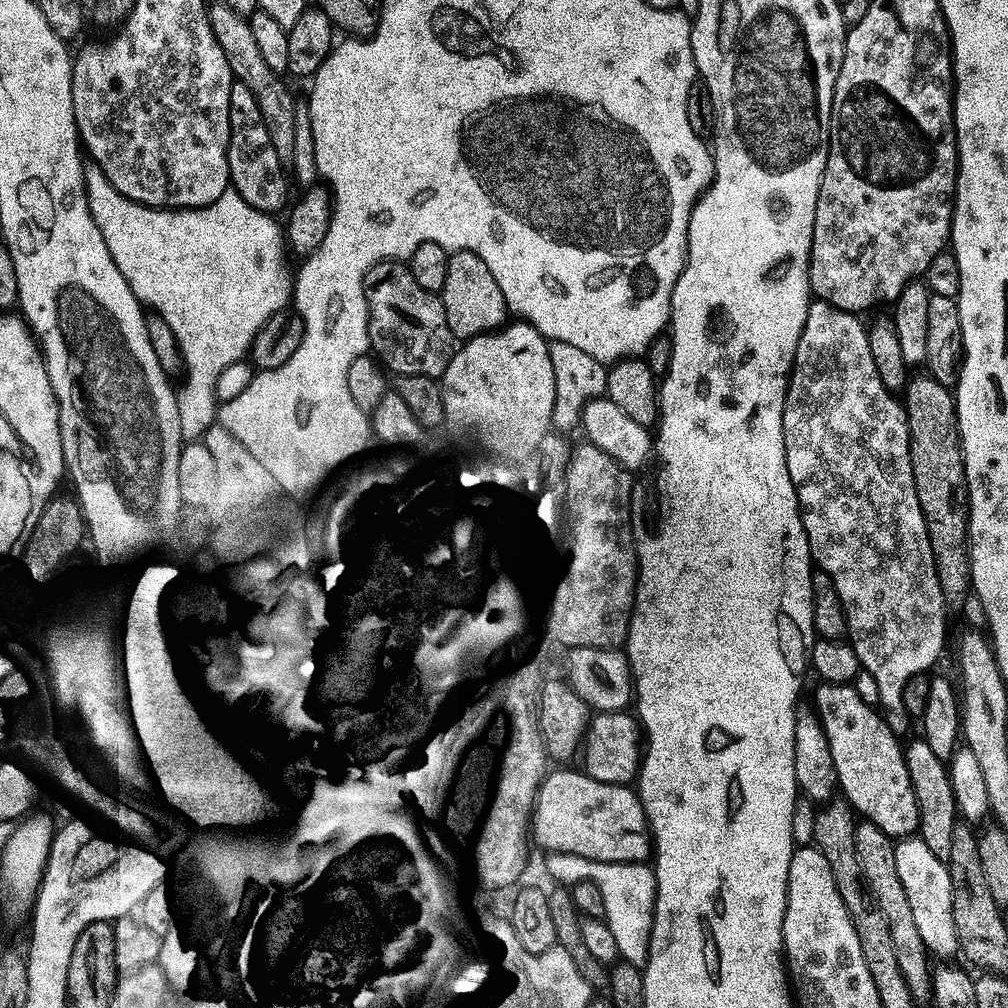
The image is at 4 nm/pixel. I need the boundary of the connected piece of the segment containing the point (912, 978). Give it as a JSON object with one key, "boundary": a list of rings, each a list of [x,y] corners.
{"boundary":[[[867,822],[857,823],[856,841],[867,891],[871,892],[882,914],[886,914],[886,922],[892,926],[894,950],[898,954],[898,966],[902,966],[902,978],[906,978],[906,986],[910,986],[916,1001],[933,999],[934,972],[931,967],[928,969],[929,950],[922,934],[918,934],[918,922],[914,922],[914,910],[910,907],[910,898],[906,898],[906,886],[902,886],[902,878],[898,875],[897,841]]]}

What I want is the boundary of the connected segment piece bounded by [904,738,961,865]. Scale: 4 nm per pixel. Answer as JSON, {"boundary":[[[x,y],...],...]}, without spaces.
{"boundary":[[[916,738],[916,741],[914,741],[912,745],[910,743],[907,745],[904,757],[908,763],[908,769],[910,770],[910,782],[914,782],[914,794],[918,798],[918,810],[920,811],[919,839],[924,840],[926,846],[930,846],[931,852],[935,854],[943,864],[949,865],[953,853],[955,826],[961,819],[960,808],[956,804],[949,765],[942,758],[938,758],[938,754],[934,754],[934,750],[930,750],[930,746],[922,738]]]}

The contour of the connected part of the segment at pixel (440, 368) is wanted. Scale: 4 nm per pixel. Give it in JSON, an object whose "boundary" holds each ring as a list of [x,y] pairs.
{"boundary":[[[404,262],[374,266],[364,279],[368,303],[371,351],[389,373],[401,376],[428,376],[443,381],[458,351],[458,339],[447,322],[446,306],[435,292],[422,290],[411,267]]]}

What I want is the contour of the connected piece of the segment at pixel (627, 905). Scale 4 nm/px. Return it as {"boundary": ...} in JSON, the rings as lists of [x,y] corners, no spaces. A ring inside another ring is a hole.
{"boundary":[[[556,853],[549,855],[545,860],[547,860],[546,870],[549,876],[558,882],[556,883],[557,885],[573,888],[580,883],[590,882],[598,886],[598,890],[602,892],[602,902],[606,902],[604,920],[614,934],[614,939],[618,944],[618,950],[620,952],[619,955],[625,961],[632,963],[641,970],[647,968],[653,943],[652,927],[656,922],[657,893],[655,871],[647,863],[599,864],[590,859],[558,855]]]}

